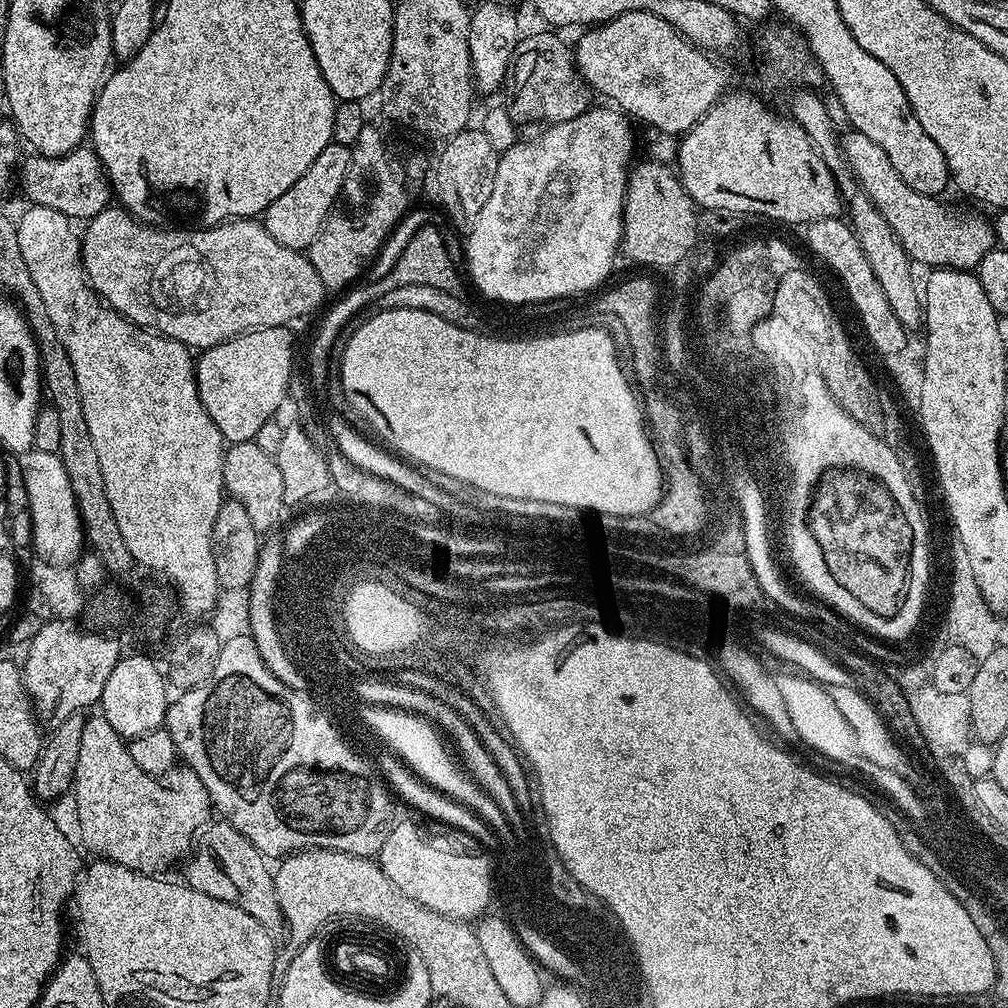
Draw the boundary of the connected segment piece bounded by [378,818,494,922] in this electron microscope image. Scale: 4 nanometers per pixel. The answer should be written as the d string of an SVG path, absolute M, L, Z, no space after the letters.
M407 818L401 819L386 838L378 863L386 878L390 878L406 898L414 898L414 902L449 916L451 920L476 922L489 911L492 878L494 882L493 861L484 854L454 854L449 848L432 844Z

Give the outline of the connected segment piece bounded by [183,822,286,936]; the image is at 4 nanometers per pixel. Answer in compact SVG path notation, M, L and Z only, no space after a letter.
M226 822L219 823L209 823L199 833L183 865L183 879L188 887L202 894L210 894L210 898L218 898L222 902L230 902L230 906L238 906L238 910L246 910L250 918L258 921L273 936L283 935L286 930L284 915L278 906L278 894L274 890L274 872L269 861L260 853L258 846L250 842L250 838L240 834L238 830L234 830L234 826Z

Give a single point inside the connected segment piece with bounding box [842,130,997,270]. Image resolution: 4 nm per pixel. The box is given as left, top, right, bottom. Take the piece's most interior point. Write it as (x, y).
(931, 233)

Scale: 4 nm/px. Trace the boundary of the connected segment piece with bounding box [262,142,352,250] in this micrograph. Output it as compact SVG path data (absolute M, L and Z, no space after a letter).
M328 144L326 150L322 150L314 162L310 162L310 170L306 170L306 174L302 174L302 178L298 178L298 182L294 182L294 186L282 194L282 198L274 198L274 202L270 202L262 214L262 223L274 242L282 242L282 246L297 250L307 250L311 246L324 225L324 219L340 198L346 170L350 170L351 153L352 149L347 144Z

